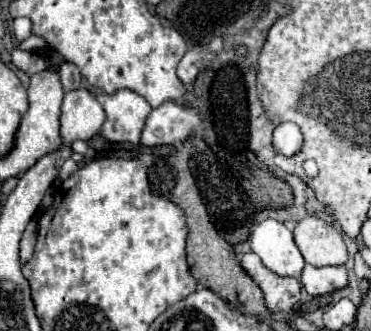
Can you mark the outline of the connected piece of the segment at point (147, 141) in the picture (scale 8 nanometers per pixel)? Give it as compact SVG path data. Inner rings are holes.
M168 101L148 115L140 143L146 147L176 145L192 135L198 123L200 115L194 107L182 107Z

